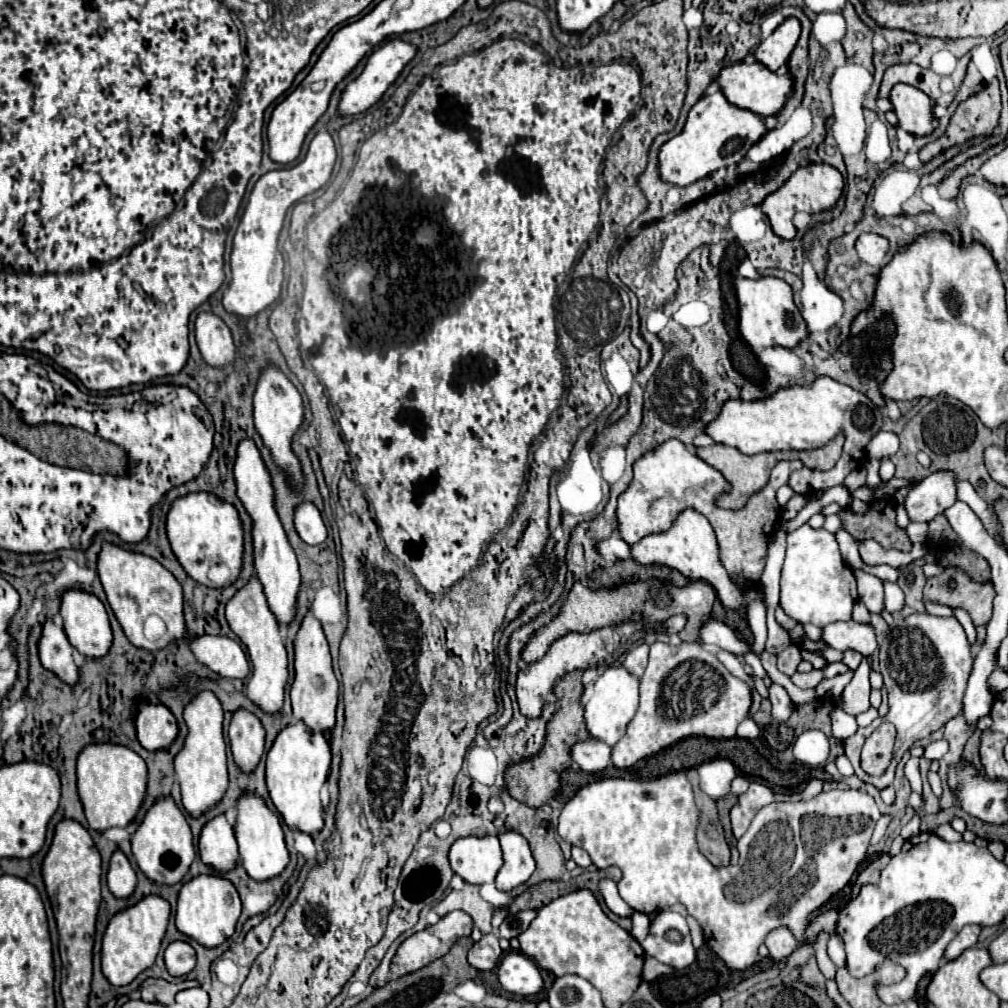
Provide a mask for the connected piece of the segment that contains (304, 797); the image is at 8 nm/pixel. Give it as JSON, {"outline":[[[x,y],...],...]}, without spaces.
{"outline":[[[305,722],[287,724],[275,738],[267,754],[267,788],[269,796],[291,830],[305,834],[319,832],[323,828],[323,806],[319,790],[327,780],[331,766],[331,750],[323,734],[317,734],[305,726]]]}

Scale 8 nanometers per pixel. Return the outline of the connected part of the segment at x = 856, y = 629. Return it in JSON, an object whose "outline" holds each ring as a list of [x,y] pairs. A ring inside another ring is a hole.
{"outline":[[[833,622],[823,628],[821,640],[829,648],[835,650],[857,650],[863,656],[871,656],[877,648],[875,642],[875,632],[869,624],[859,624],[859,622]]]}

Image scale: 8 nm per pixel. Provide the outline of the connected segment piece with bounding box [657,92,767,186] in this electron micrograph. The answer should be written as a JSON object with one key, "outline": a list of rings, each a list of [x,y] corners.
{"outline":[[[721,92],[705,94],[689,110],[683,130],[659,148],[657,170],[661,170],[661,180],[689,186],[719,168],[737,164],[765,132],[765,124],[753,112],[729,104]]]}

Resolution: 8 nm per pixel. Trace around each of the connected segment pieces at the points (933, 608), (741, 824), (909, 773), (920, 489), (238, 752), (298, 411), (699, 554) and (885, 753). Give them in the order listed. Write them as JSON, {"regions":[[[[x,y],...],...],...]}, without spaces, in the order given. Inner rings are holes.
{"regions":[[[[924,599],[926,611],[930,614],[942,617],[953,616],[952,609],[945,605],[933,604],[927,599]]],[[[751,782],[749,790],[745,794],[739,796],[737,804],[731,808],[731,826],[733,826],[733,836],[741,838],[749,826],[749,822],[753,820],[753,816],[757,814],[757,810],[765,804],[771,802],[781,802],[781,800],[789,800],[789,796],[783,794],[773,794],[773,790],[765,784],[757,784]]],[[[911,758],[909,760],[909,770],[905,768],[905,776],[909,778],[911,786],[913,786],[913,791],[922,794],[922,779],[921,774],[919,774],[919,758]]],[[[935,472],[905,496],[905,510],[911,522],[931,522],[945,508],[955,504],[955,478],[951,472]]],[[[245,708],[235,710],[229,726],[229,740],[237,766],[251,772],[257,766],[265,746],[265,728],[261,720]]],[[[267,364],[261,368],[261,378],[257,382],[257,390],[253,396],[253,408],[255,408],[255,428],[261,434],[265,446],[271,450],[273,460],[289,474],[289,482],[293,486],[301,486],[303,472],[297,456],[291,450],[291,438],[303,422],[303,400],[293,382],[279,370],[279,366]]],[[[689,508],[681,510],[681,514],[677,514],[677,518],[673,520],[673,526],[669,530],[665,530],[661,534],[649,534],[649,536],[641,538],[641,542],[633,544],[631,556],[639,564],[669,566],[669,568],[679,570],[689,580],[709,582],[715,588],[715,592],[725,608],[737,608],[737,610],[745,612],[745,604],[751,596],[763,596],[761,592],[741,592],[729,580],[727,570],[719,562],[719,548],[717,548],[715,532],[713,532],[709,520],[703,514],[697,514],[695,510],[689,510]]],[[[883,722],[865,742],[861,752],[861,768],[867,774],[879,776],[887,770],[891,756],[893,756],[893,742],[895,742],[895,730],[893,724]]]]}

